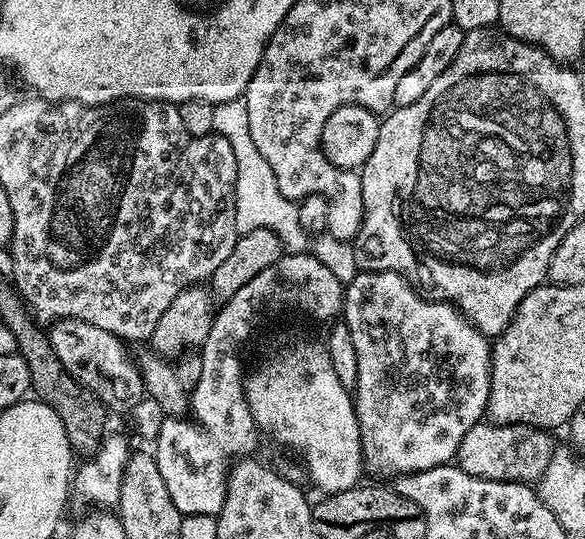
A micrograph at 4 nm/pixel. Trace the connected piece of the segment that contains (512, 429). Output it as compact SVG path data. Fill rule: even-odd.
M479 423L460 439L456 464L468 475L485 481L520 481L536 483L552 459L556 442L549 432L530 425L495 425Z

